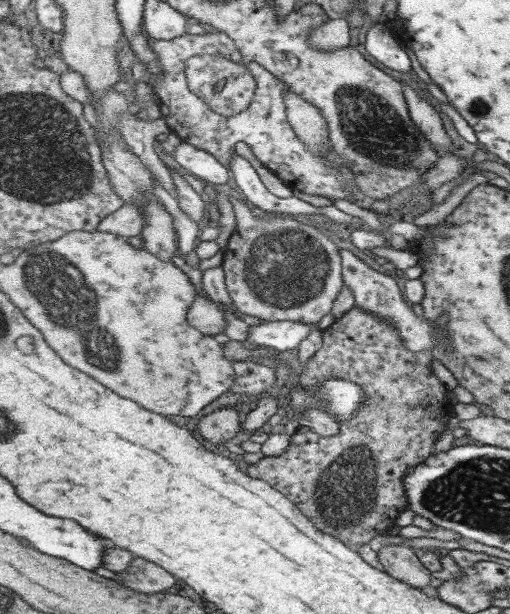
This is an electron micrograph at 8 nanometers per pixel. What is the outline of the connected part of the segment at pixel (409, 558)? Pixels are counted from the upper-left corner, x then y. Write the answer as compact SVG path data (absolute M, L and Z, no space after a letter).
M385 545L378 552L379 560L383 564L384 571L391 573L397 580L403 580L415 588L427 588L433 580L431 572L423 566L423 562L415 556L414 548L408 545Z

